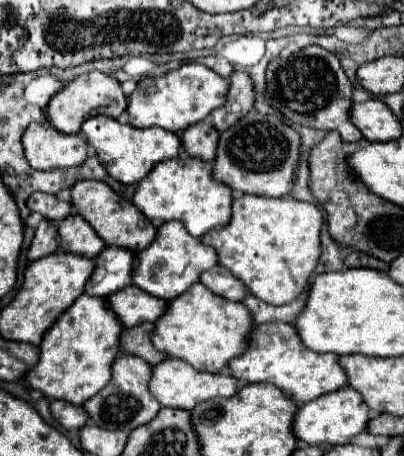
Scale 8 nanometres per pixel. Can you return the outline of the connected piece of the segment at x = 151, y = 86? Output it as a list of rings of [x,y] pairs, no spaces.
[[[183,64],[177,70],[171,70],[161,76],[141,78],[135,92],[129,96],[127,114],[129,124],[135,128],[159,126],[163,130],[181,134],[191,124],[197,124],[209,116],[215,108],[225,104],[225,92],[229,92],[229,80],[213,72],[203,64]]]

